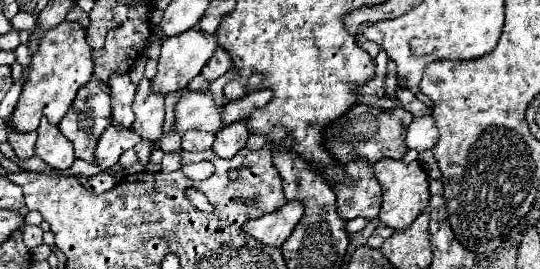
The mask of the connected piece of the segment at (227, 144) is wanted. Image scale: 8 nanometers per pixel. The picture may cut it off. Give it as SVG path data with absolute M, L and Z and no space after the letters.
M236 121L216 133L216 141L214 141L212 149L218 157L228 159L228 157L234 157L236 151L240 151L246 145L246 139L248 139L246 121Z

